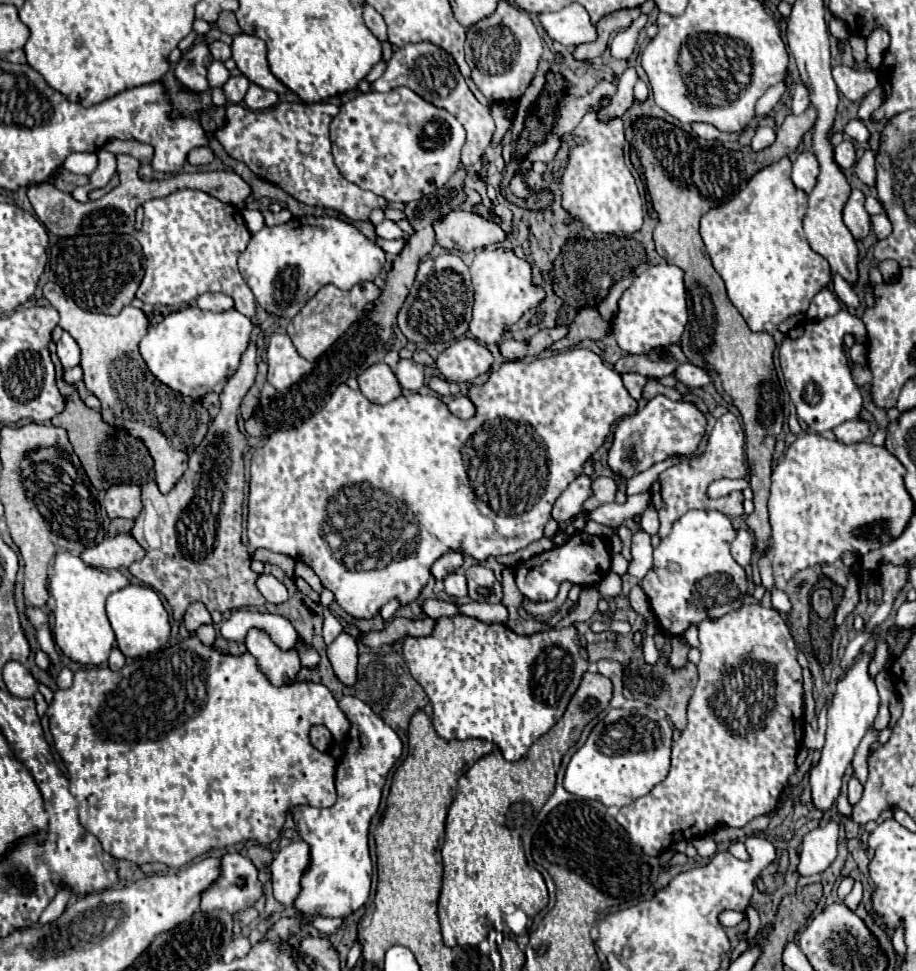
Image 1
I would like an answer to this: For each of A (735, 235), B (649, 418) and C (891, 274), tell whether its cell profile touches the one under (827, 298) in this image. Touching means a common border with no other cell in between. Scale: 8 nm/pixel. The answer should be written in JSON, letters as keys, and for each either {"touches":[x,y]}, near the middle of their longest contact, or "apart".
{"A":{"touches":[815,295]},"B":"apart","C":"apart"}

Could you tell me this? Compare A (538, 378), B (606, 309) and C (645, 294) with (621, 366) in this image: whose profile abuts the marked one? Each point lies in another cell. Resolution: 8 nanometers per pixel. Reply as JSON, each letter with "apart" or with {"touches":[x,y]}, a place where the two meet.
{"A":{"touches":[615,370]},"B":"apart","C":{"touches":[652,349]}}

